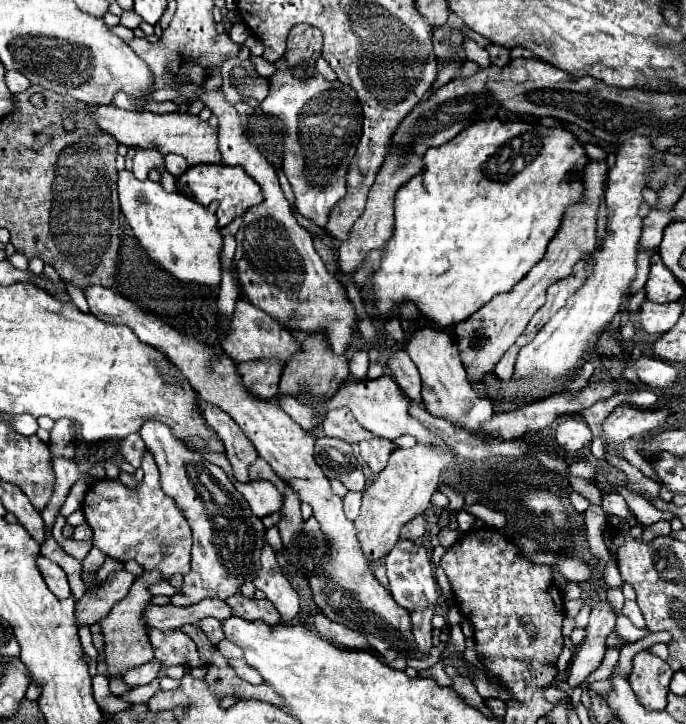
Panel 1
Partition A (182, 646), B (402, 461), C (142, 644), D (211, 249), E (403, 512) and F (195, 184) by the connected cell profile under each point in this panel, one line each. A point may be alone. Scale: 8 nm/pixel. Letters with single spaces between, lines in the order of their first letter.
A
B E
C
D
F

